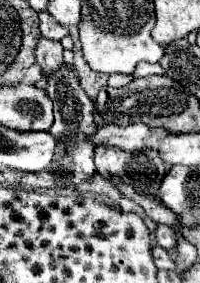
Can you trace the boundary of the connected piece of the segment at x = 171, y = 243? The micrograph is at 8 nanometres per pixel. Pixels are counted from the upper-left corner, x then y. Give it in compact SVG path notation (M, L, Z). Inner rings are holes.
M158 225L158 229L156 229L156 237L158 237L158 245L164 247L164 249L168 249L168 251L176 249L178 239L180 239L178 233L176 233L172 227L166 227L166 225Z

